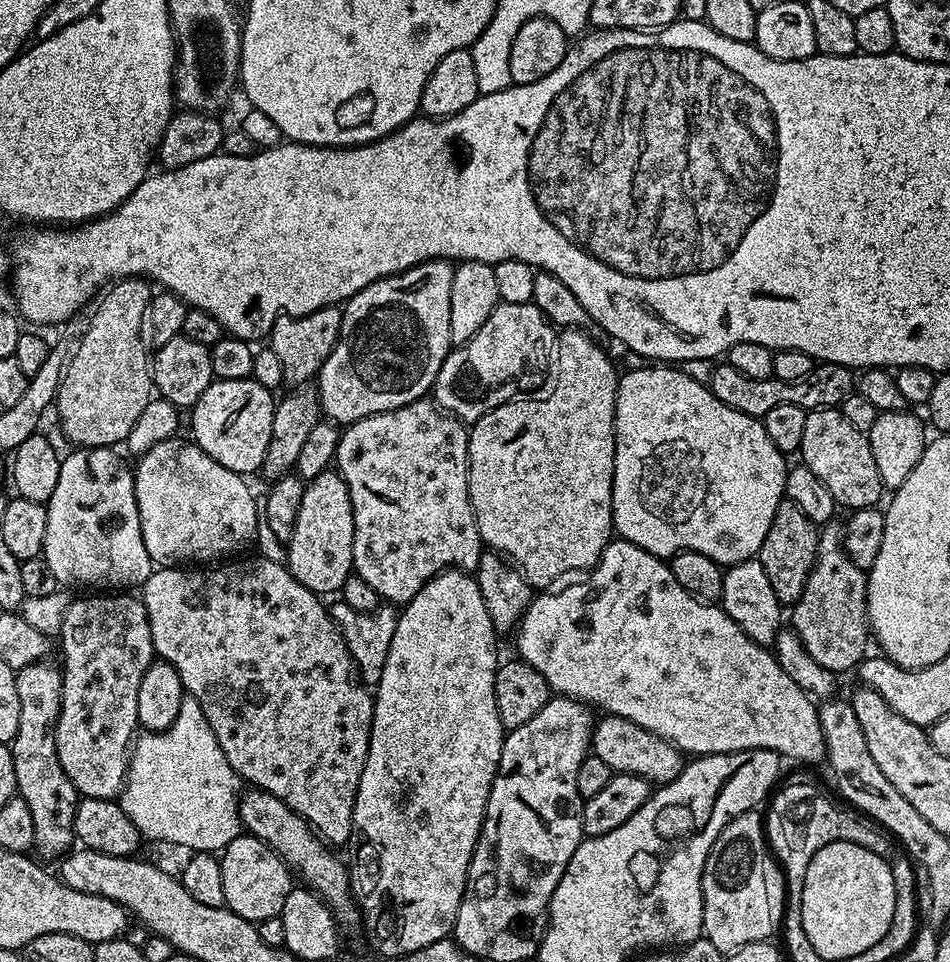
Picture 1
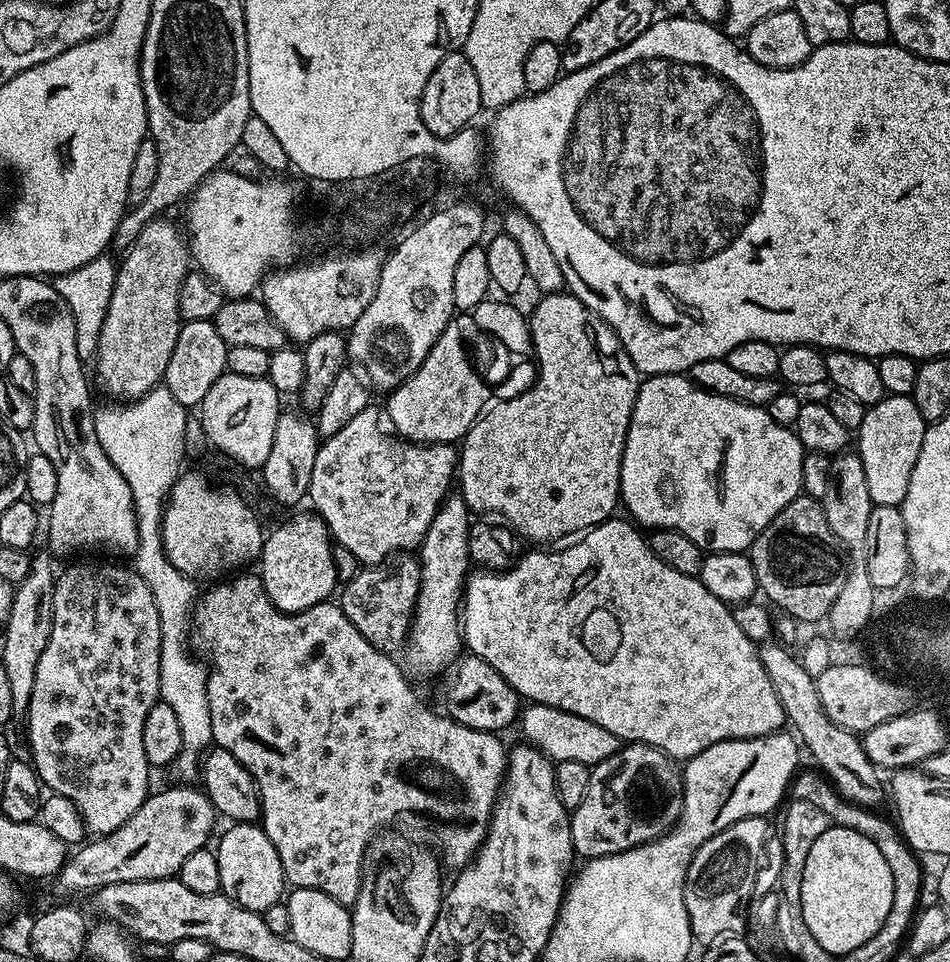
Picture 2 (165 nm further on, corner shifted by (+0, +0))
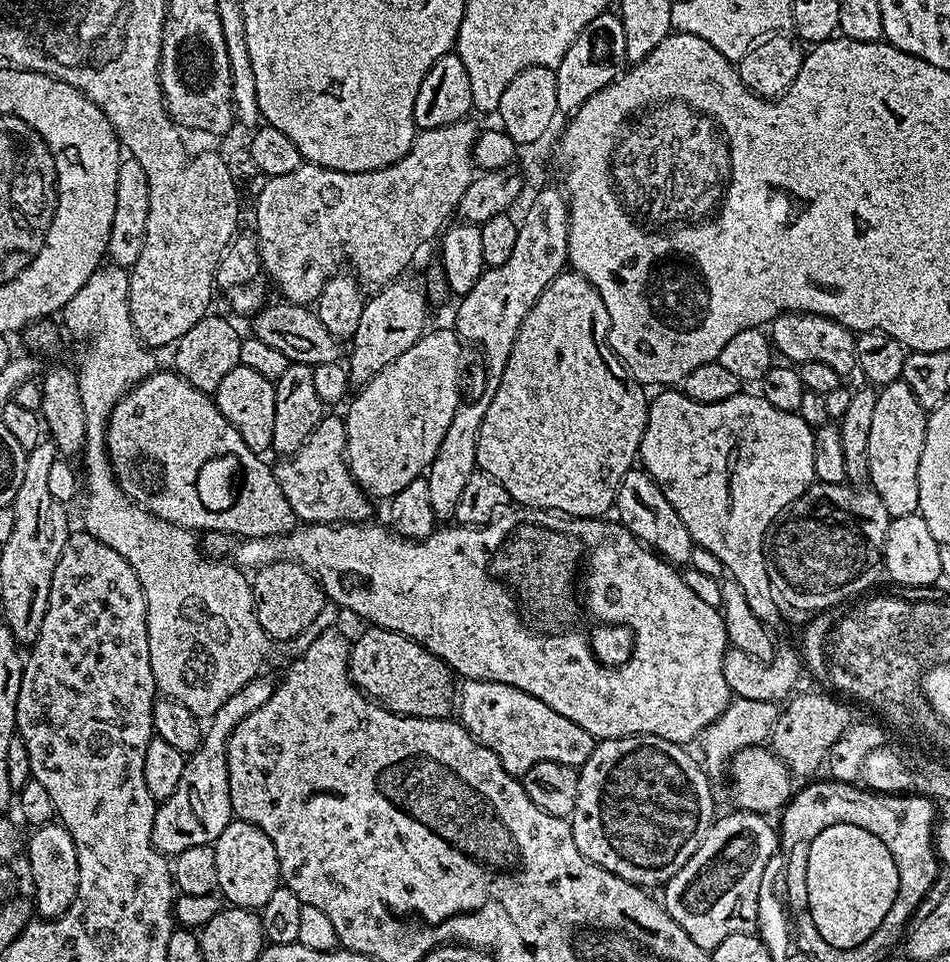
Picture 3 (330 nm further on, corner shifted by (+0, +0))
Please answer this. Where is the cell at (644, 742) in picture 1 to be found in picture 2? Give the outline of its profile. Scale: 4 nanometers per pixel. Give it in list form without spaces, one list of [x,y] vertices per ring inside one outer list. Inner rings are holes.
[[[529,703],[518,717],[519,728],[524,735],[521,737],[553,762],[569,760],[591,766],[610,758],[610,754],[622,747],[622,741],[617,736],[610,734],[610,730],[590,722],[590,718],[578,718],[578,714],[558,710],[549,704]]]

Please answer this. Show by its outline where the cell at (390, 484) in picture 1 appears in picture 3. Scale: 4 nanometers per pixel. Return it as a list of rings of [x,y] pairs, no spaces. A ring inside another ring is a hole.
[[[325,415],[306,438],[306,442],[291,456],[281,459],[274,471],[282,494],[286,496],[297,521],[305,524],[343,524],[364,522],[372,512],[369,497],[356,484],[344,457],[346,426],[338,415]]]

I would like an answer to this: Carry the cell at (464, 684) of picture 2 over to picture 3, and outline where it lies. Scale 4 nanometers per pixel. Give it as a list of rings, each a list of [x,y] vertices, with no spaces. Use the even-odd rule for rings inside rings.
[[[389,628],[365,629],[357,640],[351,641],[348,653],[348,672],[357,688],[399,716],[420,716],[423,720],[451,717],[458,692],[457,685],[452,685],[452,669],[409,636],[391,632]]]

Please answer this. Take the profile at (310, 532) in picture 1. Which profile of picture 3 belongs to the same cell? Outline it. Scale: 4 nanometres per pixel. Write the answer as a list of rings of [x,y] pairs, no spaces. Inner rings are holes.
[[[293,560],[274,562],[259,569],[252,580],[252,597],[258,622],[273,641],[292,640],[295,636],[302,635],[319,618],[320,611],[326,605],[320,583]]]

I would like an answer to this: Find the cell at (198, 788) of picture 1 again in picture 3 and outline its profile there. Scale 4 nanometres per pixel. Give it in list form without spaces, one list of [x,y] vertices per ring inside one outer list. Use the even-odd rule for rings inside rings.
[[[108,262],[94,270],[90,278],[86,278],[86,286],[66,302],[62,309],[64,324],[70,331],[76,332],[80,340],[88,343],[84,352],[84,361],[78,367],[78,390],[82,398],[84,411],[84,472],[88,475],[88,493],[84,496],[83,531],[88,532],[98,542],[106,542],[122,558],[130,562],[134,574],[138,574],[138,582],[142,582],[142,590],[148,603],[148,637],[150,638],[150,670],[154,670],[156,687],[167,699],[182,702],[190,714],[198,718],[211,718],[218,714],[222,702],[230,698],[246,682],[261,675],[264,655],[268,652],[270,637],[262,630],[254,610],[252,597],[252,580],[235,563],[221,562],[202,554],[198,547],[198,536],[193,529],[183,528],[174,522],[166,522],[146,508],[140,508],[126,495],[112,474],[112,466],[108,462],[106,441],[108,438],[108,418],[114,406],[126,395],[129,388],[140,384],[146,377],[158,370],[157,353],[141,340],[134,330],[130,318],[130,302],[128,301],[129,269],[119,268],[117,264]]]

